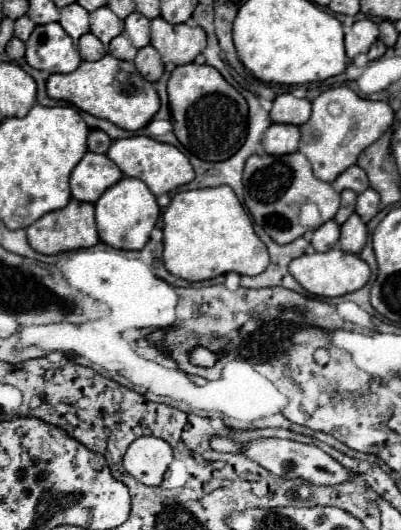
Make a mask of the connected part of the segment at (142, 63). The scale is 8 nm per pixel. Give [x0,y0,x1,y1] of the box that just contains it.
[135,45,163,81]

